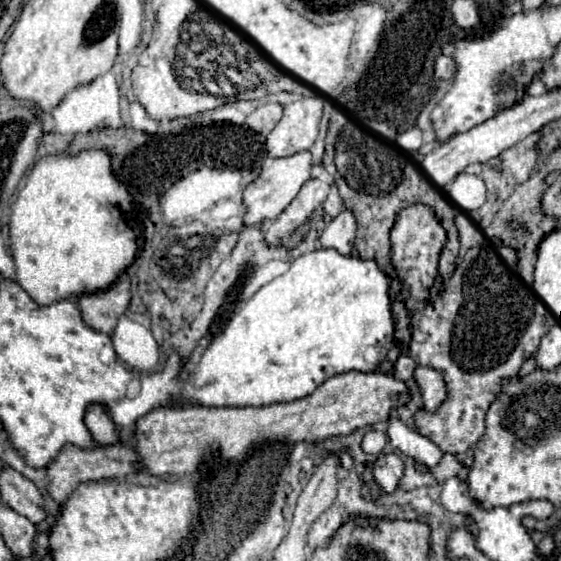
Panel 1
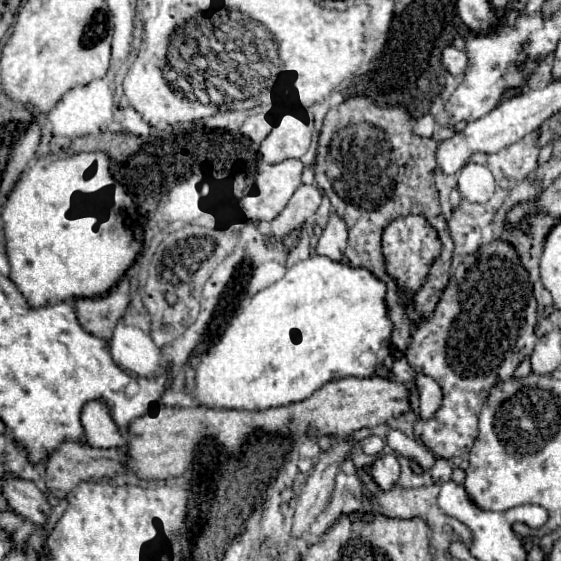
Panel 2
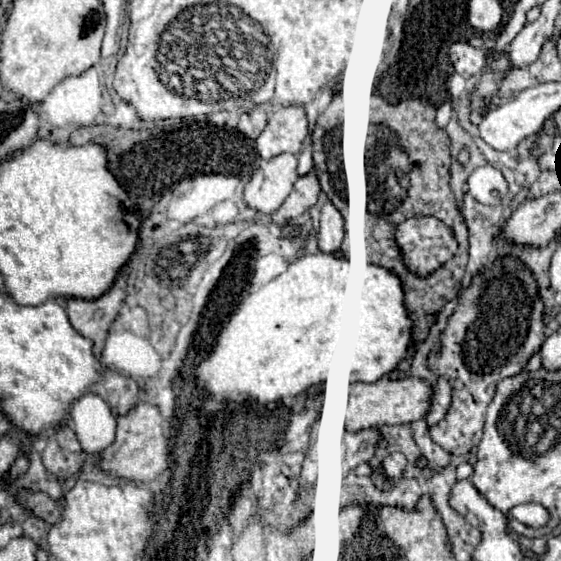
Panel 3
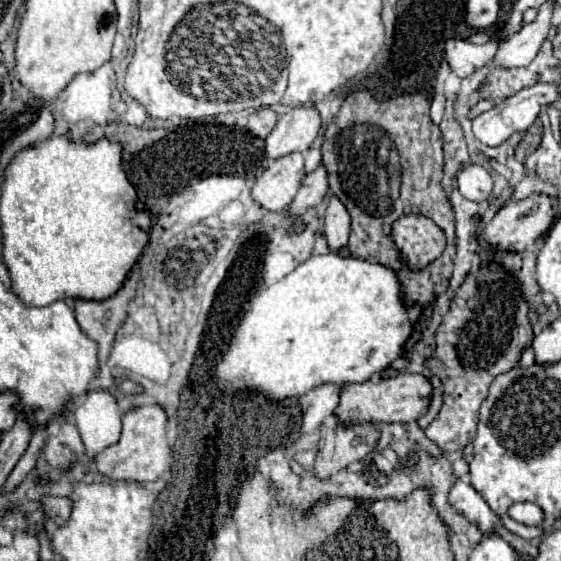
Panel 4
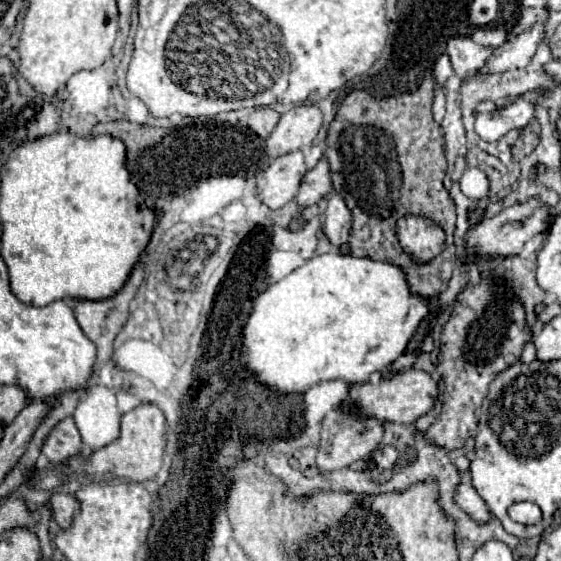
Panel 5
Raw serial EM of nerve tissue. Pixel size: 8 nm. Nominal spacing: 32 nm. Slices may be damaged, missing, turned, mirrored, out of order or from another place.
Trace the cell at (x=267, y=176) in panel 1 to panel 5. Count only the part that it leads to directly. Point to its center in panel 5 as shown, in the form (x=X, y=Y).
(x=282, y=178)

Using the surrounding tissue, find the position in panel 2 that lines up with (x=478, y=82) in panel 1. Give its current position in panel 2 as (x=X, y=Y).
(x=484, y=76)

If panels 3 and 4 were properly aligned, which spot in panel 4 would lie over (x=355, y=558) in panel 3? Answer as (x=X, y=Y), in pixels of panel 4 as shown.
(x=345, y=557)

